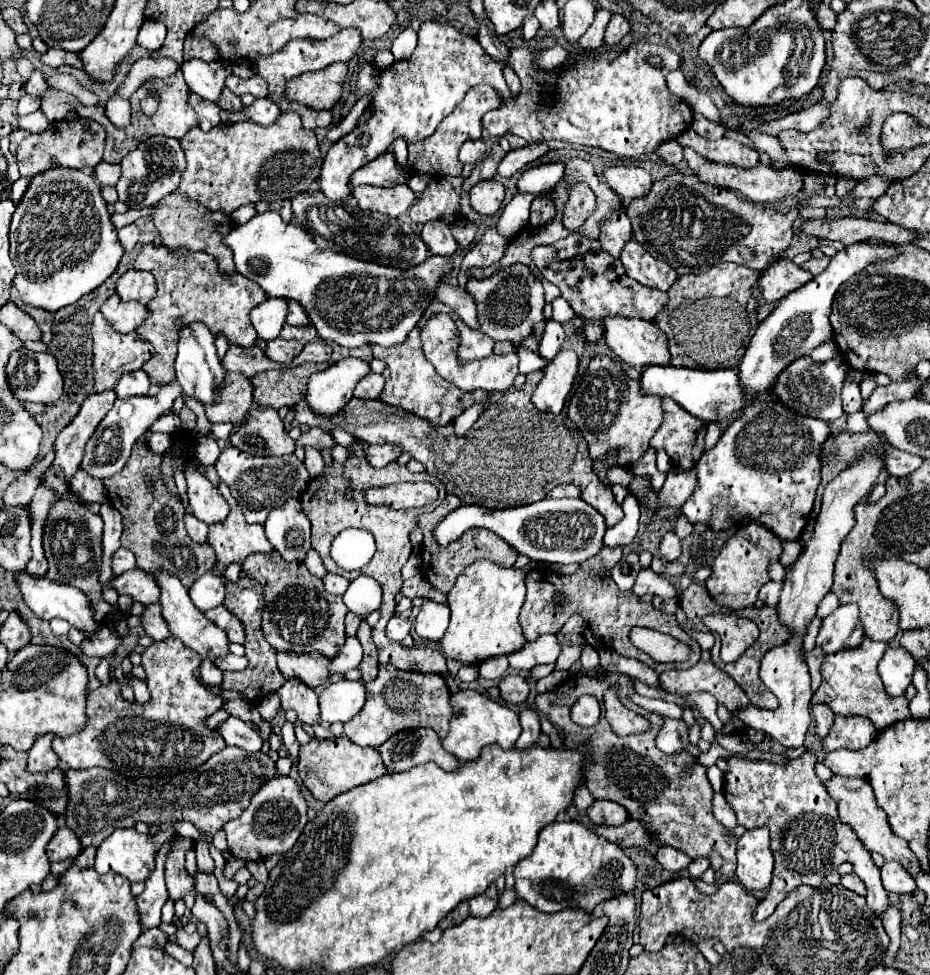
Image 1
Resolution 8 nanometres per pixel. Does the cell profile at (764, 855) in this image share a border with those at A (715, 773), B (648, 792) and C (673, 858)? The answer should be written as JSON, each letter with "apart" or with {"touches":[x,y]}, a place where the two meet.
{"A":"apart","B":{"touches":[736,858]},"C":"apart"}

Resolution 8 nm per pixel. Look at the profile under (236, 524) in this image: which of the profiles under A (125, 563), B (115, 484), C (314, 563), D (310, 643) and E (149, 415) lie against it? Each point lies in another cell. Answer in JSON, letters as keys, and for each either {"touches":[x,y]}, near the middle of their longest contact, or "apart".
{"A":"apart","B":{"touches":[213,550]},"C":"apart","D":{"touches":[256,553]},"E":"apart"}

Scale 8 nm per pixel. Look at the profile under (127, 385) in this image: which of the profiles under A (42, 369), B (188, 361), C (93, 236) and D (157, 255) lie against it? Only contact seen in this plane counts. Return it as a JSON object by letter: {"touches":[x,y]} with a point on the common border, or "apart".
{"A":"apart","B":"apart","C":"apart","D":{"touches":[147,375]}}

